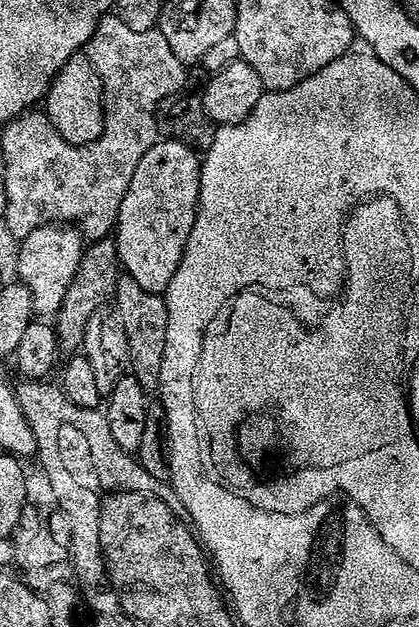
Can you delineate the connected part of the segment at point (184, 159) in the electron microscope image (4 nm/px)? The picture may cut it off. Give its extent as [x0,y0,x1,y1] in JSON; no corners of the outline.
[115,137,201,295]

